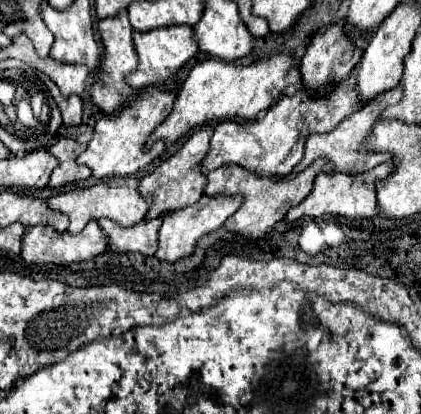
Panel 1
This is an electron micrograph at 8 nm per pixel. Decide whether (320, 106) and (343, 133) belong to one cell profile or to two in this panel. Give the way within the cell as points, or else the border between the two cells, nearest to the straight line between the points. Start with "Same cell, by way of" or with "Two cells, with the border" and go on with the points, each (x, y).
Two cells, with the border (280, 176), (289, 174), (301, 162), (301, 159), (304, 157), (305, 141), (310, 134), (332, 131), (343, 119), (360, 111), (364, 104)

